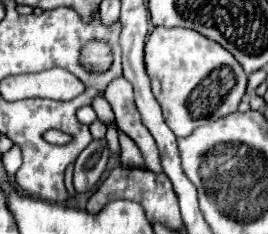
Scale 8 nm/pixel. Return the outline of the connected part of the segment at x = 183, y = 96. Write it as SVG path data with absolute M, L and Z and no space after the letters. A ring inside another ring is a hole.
M156 26L146 40L146 70L166 124L178 138L236 112L248 86L248 74L240 68L240 62L224 46L190 28Z

